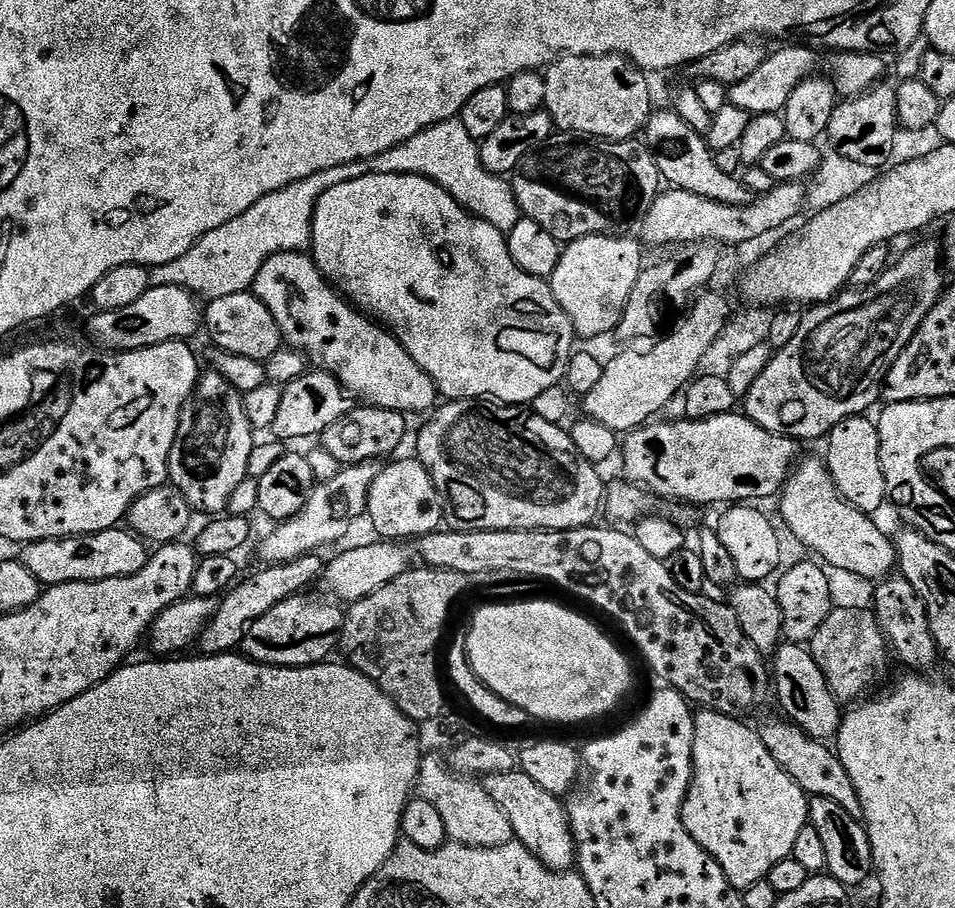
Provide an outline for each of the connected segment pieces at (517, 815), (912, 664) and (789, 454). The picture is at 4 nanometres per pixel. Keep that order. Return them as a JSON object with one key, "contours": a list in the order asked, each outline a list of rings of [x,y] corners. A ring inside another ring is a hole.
{"contours":[[[[519,770],[483,777],[482,783],[506,818],[510,818],[512,835],[519,844],[556,872],[569,871],[576,864],[576,840],[568,821],[568,809],[561,797],[542,790],[534,778]]],[[[893,574],[877,583],[876,608],[874,615],[890,645],[891,651],[902,663],[916,674],[924,674],[929,670],[928,660],[937,659],[938,649],[934,642],[934,634],[930,630],[930,618],[926,614],[926,602],[914,590],[914,586],[906,577]]],[[[735,411],[705,420],[679,419],[673,424],[649,423],[631,433],[625,439],[628,440],[625,444],[623,441],[624,472],[628,475],[625,477],[651,492],[653,497],[685,500],[688,504],[724,504],[720,506],[728,506],[733,502],[760,502],[756,500],[768,500],[772,495],[773,499],[783,489],[797,463],[797,441],[762,430],[762,426]]]]}

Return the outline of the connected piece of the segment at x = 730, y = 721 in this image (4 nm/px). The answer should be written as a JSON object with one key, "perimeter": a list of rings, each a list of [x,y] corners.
{"perimeter":[[[700,708],[695,713],[694,758],[692,759],[692,785],[684,799],[680,819],[686,830],[706,854],[710,854],[722,866],[729,885],[743,890],[754,886],[754,882],[767,880],[770,870],[778,862],[789,859],[794,850],[794,841],[802,834],[808,823],[809,795],[774,762],[774,754],[766,750],[759,731],[748,722],[735,716],[727,716],[709,708]]]}

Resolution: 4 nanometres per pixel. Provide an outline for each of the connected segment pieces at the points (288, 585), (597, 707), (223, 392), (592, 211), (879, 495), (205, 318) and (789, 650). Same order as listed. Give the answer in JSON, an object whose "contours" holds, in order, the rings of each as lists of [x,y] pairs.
{"contours":[[[[313,554],[291,560],[289,564],[269,564],[261,567],[261,572],[254,573],[252,580],[246,581],[245,584],[237,583],[219,601],[215,614],[204,627],[204,633],[198,641],[199,651],[209,656],[223,656],[239,649],[246,638],[246,630],[251,624],[258,622],[258,618],[266,614],[266,610],[274,610],[278,602],[301,595],[315,580],[317,583],[321,579],[326,564],[323,559],[320,561],[320,558],[319,555]]],[[[528,600],[525,604],[488,604],[472,616],[468,638],[468,660],[478,678],[506,702],[526,710],[533,721],[580,724],[604,716],[632,684],[632,668],[620,648],[590,621],[552,600]]],[[[205,371],[196,385],[196,391],[193,392],[191,400],[184,405],[184,413],[180,415],[178,434],[174,438],[174,446],[170,450],[170,458],[168,459],[168,479],[170,484],[181,492],[183,498],[186,498],[186,502],[189,503],[193,513],[200,514],[200,512],[205,512],[208,518],[219,517],[221,514],[227,513],[230,494],[234,494],[234,490],[238,490],[238,482],[249,479],[247,466],[250,463],[252,448],[258,443],[257,437],[254,438],[252,435],[254,435],[254,429],[250,418],[246,416],[243,395],[234,386],[230,386],[230,382],[226,382],[226,378],[222,378],[216,371]]],[[[575,132],[553,135],[551,140],[547,140],[518,165],[516,171],[511,173],[510,183],[518,198],[521,213],[527,219],[538,222],[542,230],[561,242],[571,242],[583,236],[627,233],[627,228],[635,224],[637,227],[643,221],[662,191],[658,162],[647,143],[636,138],[599,140],[596,136],[578,136]]],[[[867,415],[851,416],[832,428],[826,437],[826,463],[840,497],[860,512],[876,514],[888,500],[888,487],[882,470],[880,429],[875,419],[868,419]]],[[[239,292],[238,294],[226,294],[226,298],[207,301],[206,307],[202,312],[202,324],[208,328],[208,336],[213,341],[215,347],[221,348],[230,354],[242,354],[242,358],[254,358],[255,360],[268,360],[282,347],[282,337],[278,322],[274,320],[274,314],[266,308],[266,302],[262,302],[256,297],[255,292]]],[[[781,643],[771,657],[770,672],[774,677],[774,696],[776,692],[780,708],[785,712],[781,713],[812,739],[831,741],[840,728],[842,704],[830,690],[828,679],[811,651],[802,644]]]]}

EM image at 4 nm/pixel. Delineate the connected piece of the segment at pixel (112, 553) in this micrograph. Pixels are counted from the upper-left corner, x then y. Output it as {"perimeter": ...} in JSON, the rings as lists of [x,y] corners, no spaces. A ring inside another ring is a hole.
{"perimeter":[[[117,526],[89,536],[67,536],[65,540],[35,540],[33,544],[23,545],[22,563],[30,570],[30,574],[34,574],[34,578],[38,578],[41,585],[44,586],[73,584],[75,580],[105,580],[119,576],[133,576],[146,566],[150,548],[143,539],[131,531],[123,532],[122,529],[123,527]]]}

